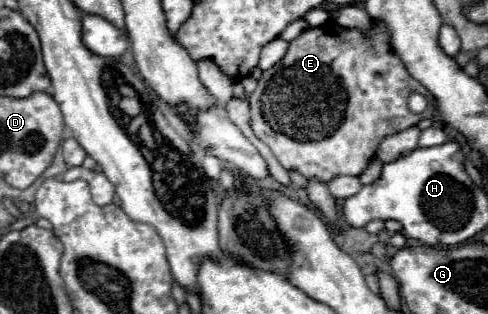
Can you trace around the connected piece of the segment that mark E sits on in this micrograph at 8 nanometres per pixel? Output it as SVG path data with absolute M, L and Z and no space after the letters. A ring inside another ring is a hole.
M335 20L303 30L289 42L287 54L273 68L261 74L257 88L251 94L251 120L255 136L271 148L285 170L295 170L307 180L317 182L327 182L337 174L359 176L375 156L383 136L417 126L421 120L431 118L433 110L433 94L409 74L393 50L389 30L381 20L371 20L367 34L359 28L343 28ZM411 92L421 92L427 96L429 108L423 114L409 112L407 96Z

